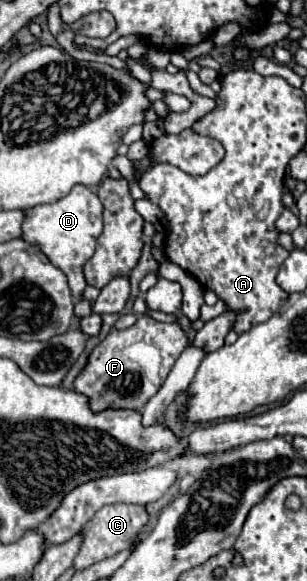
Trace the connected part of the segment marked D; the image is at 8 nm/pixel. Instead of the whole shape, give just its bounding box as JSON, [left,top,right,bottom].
[23,187,103,299]

